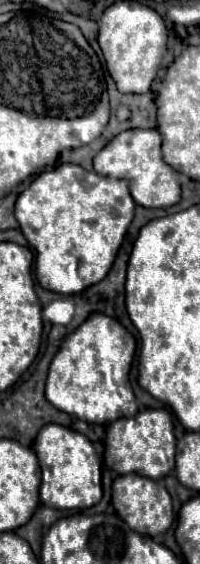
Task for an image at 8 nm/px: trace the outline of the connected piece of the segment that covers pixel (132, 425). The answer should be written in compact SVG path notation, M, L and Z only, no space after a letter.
M143 409L133 417L121 417L107 429L105 465L117 473L137 473L149 479L161 479L175 467L173 419L167 409Z

